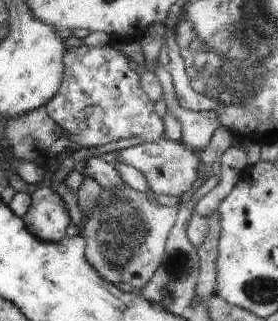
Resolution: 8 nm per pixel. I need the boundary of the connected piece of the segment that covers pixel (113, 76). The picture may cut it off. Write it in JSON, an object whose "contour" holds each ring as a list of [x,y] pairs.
{"contour":[[[111,44],[107,49],[83,45],[69,49],[66,56],[66,79],[55,100],[46,105],[50,116],[70,134],[73,146],[90,148],[119,139],[141,137],[145,142],[160,142],[165,139],[165,121],[155,109],[155,100],[149,97],[142,84],[142,75],[137,73],[121,49]]]}

